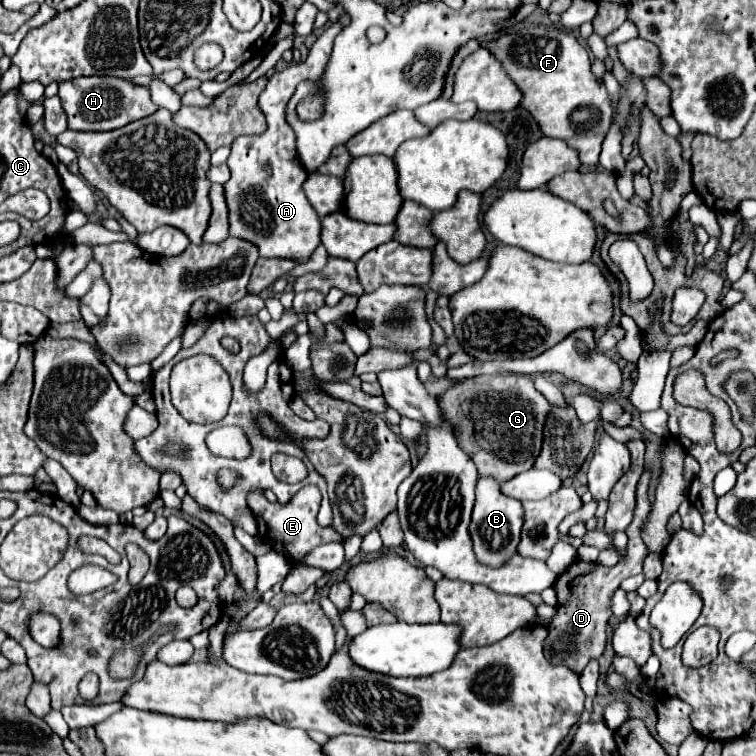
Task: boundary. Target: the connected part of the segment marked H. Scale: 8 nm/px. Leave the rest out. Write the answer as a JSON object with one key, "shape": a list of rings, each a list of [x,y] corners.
{"shape":[[[79,77],[59,83],[59,97],[69,119],[69,127],[75,131],[111,131],[131,121],[153,115],[159,107],[151,101],[149,87],[137,85],[131,79],[119,77]]]}

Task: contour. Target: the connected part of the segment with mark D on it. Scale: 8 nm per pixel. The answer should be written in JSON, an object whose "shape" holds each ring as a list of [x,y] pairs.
{"shape":[[[645,465],[645,469],[637,483],[637,505],[635,505],[635,515],[633,521],[626,529],[628,537],[627,557],[621,559],[613,567],[603,567],[598,563],[585,563],[585,561],[575,561],[555,583],[557,599],[559,599],[559,613],[549,625],[549,635],[545,639],[545,657],[557,665],[565,663],[569,669],[575,669],[577,673],[583,671],[583,667],[589,663],[589,659],[599,657],[605,649],[605,627],[611,617],[611,611],[607,609],[609,599],[615,589],[619,589],[621,581],[637,575],[643,571],[643,559],[647,557],[647,547],[641,539],[641,527],[647,521],[647,515],[651,511],[651,503],[647,499],[647,489],[651,481],[651,469]]]}

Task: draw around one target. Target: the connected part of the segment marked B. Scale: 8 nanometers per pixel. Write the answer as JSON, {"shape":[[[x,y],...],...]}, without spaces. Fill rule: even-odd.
{"shape":[[[479,477],[475,487],[475,509],[473,509],[473,521],[471,521],[471,539],[473,549],[479,559],[479,563],[499,567],[503,565],[511,555],[517,553],[519,535],[523,527],[523,505],[501,493],[499,483],[493,477]]]}

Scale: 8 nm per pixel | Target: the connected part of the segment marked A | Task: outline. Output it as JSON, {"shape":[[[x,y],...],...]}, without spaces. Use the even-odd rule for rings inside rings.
{"shape":[[[339,21],[331,23],[331,27],[317,37],[309,51],[309,57],[303,63],[287,67],[279,71],[279,77],[269,79],[267,89],[259,97],[259,107],[267,117],[267,131],[255,137],[237,137],[231,145],[231,155],[227,159],[231,179],[225,183],[231,225],[229,235],[247,239],[253,245],[257,245],[261,257],[285,257],[305,263],[309,255],[315,251],[315,247],[321,243],[319,215],[315,213],[315,209],[303,193],[307,171],[297,157],[295,133],[291,125],[287,125],[285,107],[301,81],[317,81],[321,77],[333,49],[333,39],[341,33],[341,29],[343,25]],[[267,167],[271,167],[271,171],[267,171]],[[237,189],[255,189],[257,193],[237,193]]]}

